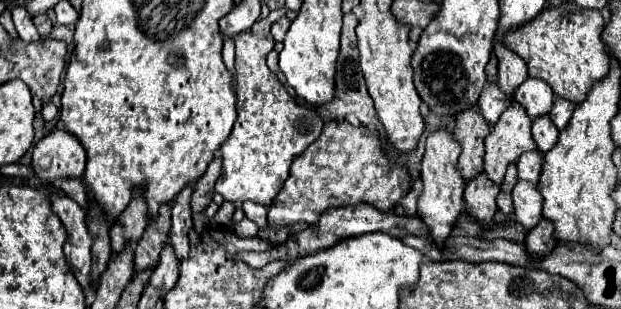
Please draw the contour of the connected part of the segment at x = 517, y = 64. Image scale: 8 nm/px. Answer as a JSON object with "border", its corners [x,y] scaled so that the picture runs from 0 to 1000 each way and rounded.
{"border":[[[797,136],[797,181],[804,194],[800,272],[807,272],[807,298],[820,298],[820,311],[826,311],[826,298],[852,252],[849,207],[807,136]]]}

